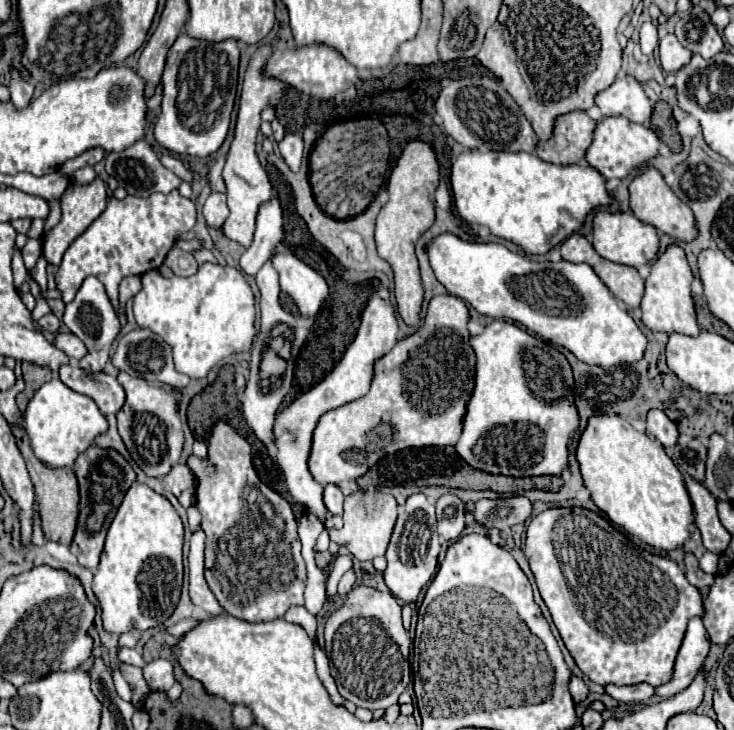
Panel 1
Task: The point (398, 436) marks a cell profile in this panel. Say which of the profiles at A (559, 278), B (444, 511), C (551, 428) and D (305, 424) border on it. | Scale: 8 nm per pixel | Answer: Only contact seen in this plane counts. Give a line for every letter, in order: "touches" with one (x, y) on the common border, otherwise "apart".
A: touches (459, 297)
B: apart
C: touches (472, 389)
D: touches (340, 407)

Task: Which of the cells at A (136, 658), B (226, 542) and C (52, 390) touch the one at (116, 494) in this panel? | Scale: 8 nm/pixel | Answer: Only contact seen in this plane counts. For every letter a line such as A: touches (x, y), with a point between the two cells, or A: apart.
A: apart
B: apart
C: touches (81, 453)

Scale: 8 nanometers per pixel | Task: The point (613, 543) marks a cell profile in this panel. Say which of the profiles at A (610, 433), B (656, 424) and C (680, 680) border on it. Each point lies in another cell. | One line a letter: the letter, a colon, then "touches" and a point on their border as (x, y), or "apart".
A: touches (617, 526)
B: apart
C: touches (679, 648)

